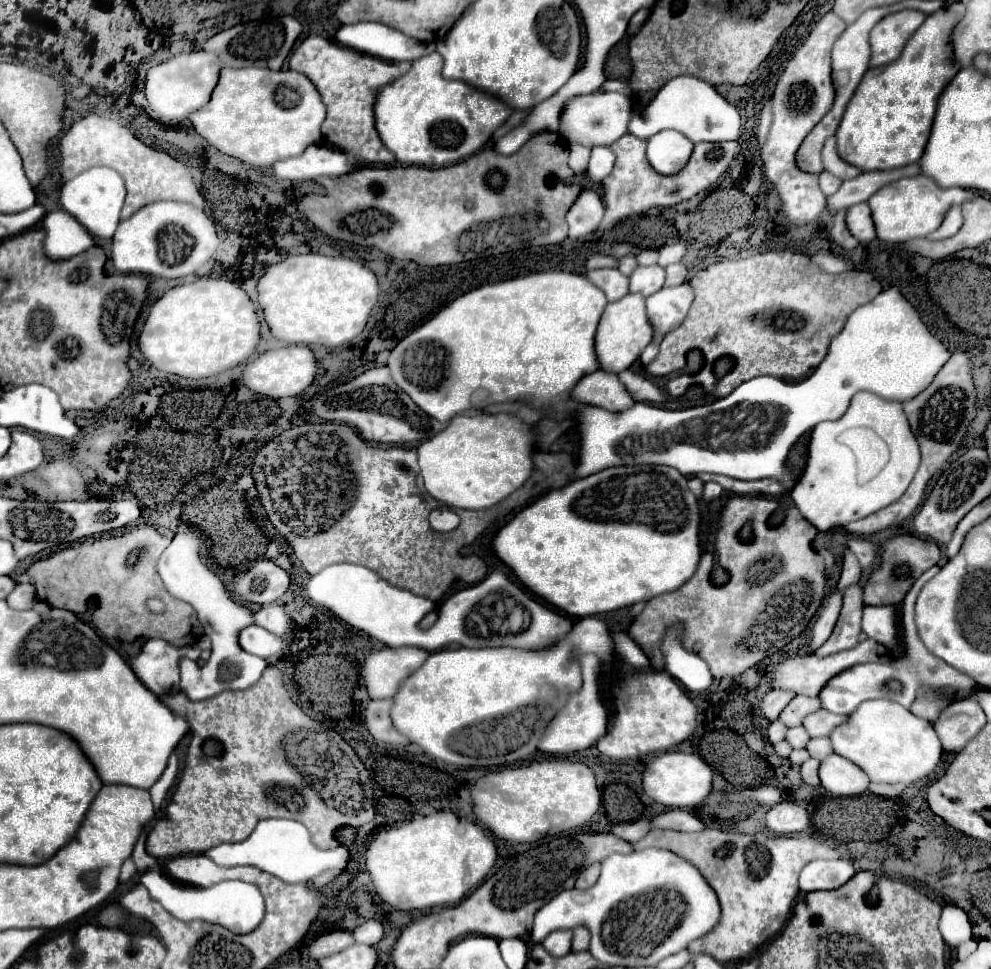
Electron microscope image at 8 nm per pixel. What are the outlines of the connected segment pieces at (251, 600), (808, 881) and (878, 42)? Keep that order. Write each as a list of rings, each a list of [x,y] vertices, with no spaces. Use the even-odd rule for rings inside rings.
[[[271,560],[257,562],[233,588],[233,598],[241,604],[271,604],[279,600],[289,586],[289,574]]]
[[[813,860],[803,868],[799,876],[799,888],[803,892],[835,890],[843,886],[853,874],[855,868],[847,860]]]
[[[901,10],[895,14],[889,14],[887,18],[881,18],[877,26],[873,26],[869,34],[871,44],[871,60],[869,66],[885,66],[891,64],[891,60],[897,60],[907,40],[917,30],[917,24],[925,20],[923,12],[915,10]]]

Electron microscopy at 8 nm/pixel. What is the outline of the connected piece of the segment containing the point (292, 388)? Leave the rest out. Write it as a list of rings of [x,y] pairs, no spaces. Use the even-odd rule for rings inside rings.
[[[285,346],[277,350],[267,350],[253,362],[249,362],[241,372],[241,384],[269,398],[299,396],[309,388],[315,374],[317,374],[317,360],[307,346]]]

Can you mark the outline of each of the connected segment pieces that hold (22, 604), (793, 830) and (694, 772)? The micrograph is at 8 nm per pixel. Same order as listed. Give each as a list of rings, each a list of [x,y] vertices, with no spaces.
[[[17,584],[15,590],[7,596],[7,604],[9,604],[13,610],[33,608],[35,602],[37,602],[37,598],[35,598],[35,588],[29,586],[29,584]]]
[[[781,802],[773,806],[765,816],[765,828],[777,836],[797,834],[807,830],[811,824],[809,812],[795,802]]]
[[[665,752],[645,766],[643,770],[643,790],[645,794],[667,808],[695,808],[699,806],[707,794],[711,792],[713,768],[703,762],[699,754],[685,754],[685,752]]]

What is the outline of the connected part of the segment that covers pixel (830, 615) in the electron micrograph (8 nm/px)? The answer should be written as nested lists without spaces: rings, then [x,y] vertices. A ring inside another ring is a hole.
[[[833,588],[825,600],[823,600],[823,608],[821,608],[821,614],[813,626],[813,638],[811,638],[811,652],[815,652],[823,642],[827,642],[827,638],[831,636],[833,628],[835,628],[835,622],[839,618],[839,610],[841,610],[841,600],[843,600],[843,594]]]

